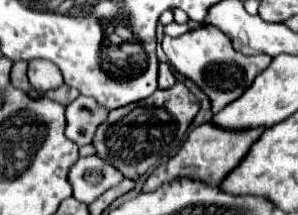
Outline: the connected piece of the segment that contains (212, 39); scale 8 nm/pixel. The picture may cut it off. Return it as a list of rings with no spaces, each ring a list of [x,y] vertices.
[[[204,24],[204,26],[200,26],[196,30],[190,30],[190,32],[178,36],[178,38],[164,36],[162,50],[168,56],[168,62],[182,76],[190,78],[196,86],[200,86],[200,90],[210,98],[212,112],[220,112],[226,104],[230,104],[232,100],[242,96],[252,86],[254,78],[264,68],[268,68],[268,64],[272,62],[272,58],[266,56],[266,54],[260,54],[260,56],[240,54],[238,50],[234,50],[228,36],[212,24]]]

